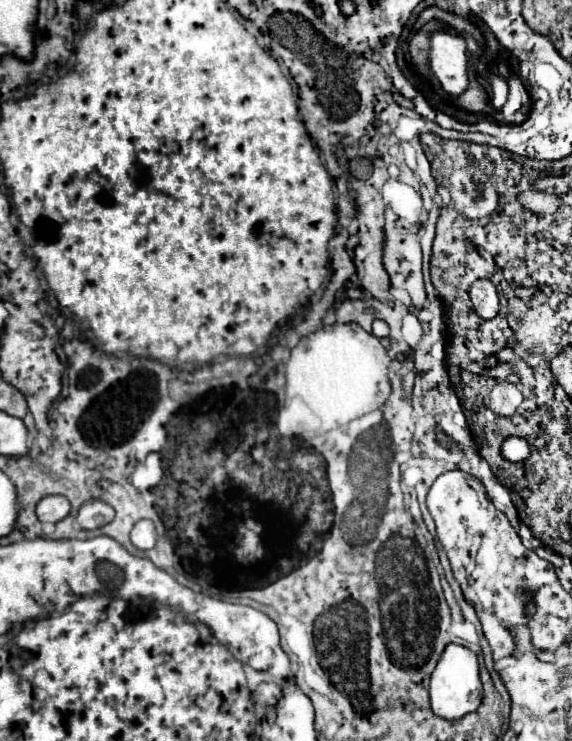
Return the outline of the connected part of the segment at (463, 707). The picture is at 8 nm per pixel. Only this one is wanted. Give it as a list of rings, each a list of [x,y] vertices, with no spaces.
[[[447,645],[435,671],[431,673],[429,693],[431,693],[433,713],[447,721],[455,721],[455,719],[465,717],[467,713],[473,713],[481,705],[481,699],[483,699],[477,655],[463,645]]]

